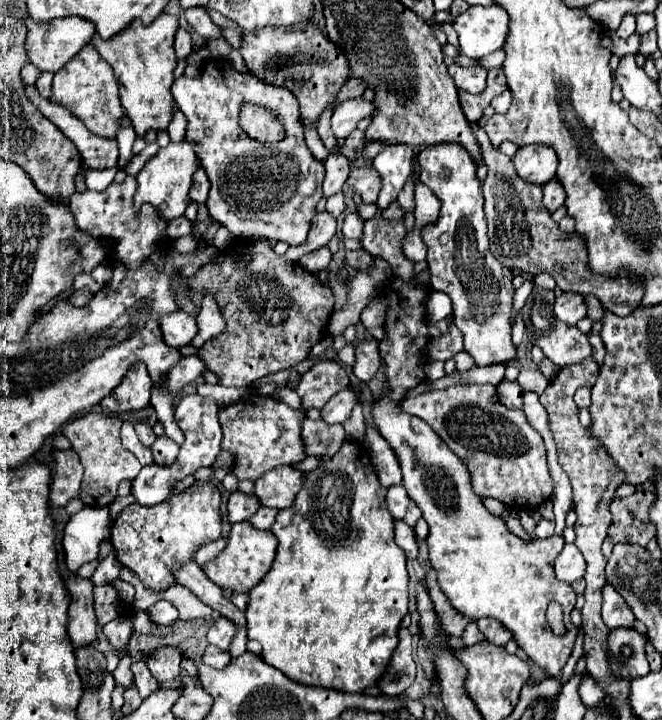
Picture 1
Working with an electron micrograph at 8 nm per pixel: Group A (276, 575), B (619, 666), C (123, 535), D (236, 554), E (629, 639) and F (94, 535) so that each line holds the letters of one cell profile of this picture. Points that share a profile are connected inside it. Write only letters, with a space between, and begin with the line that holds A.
A
B E
C
D
F

